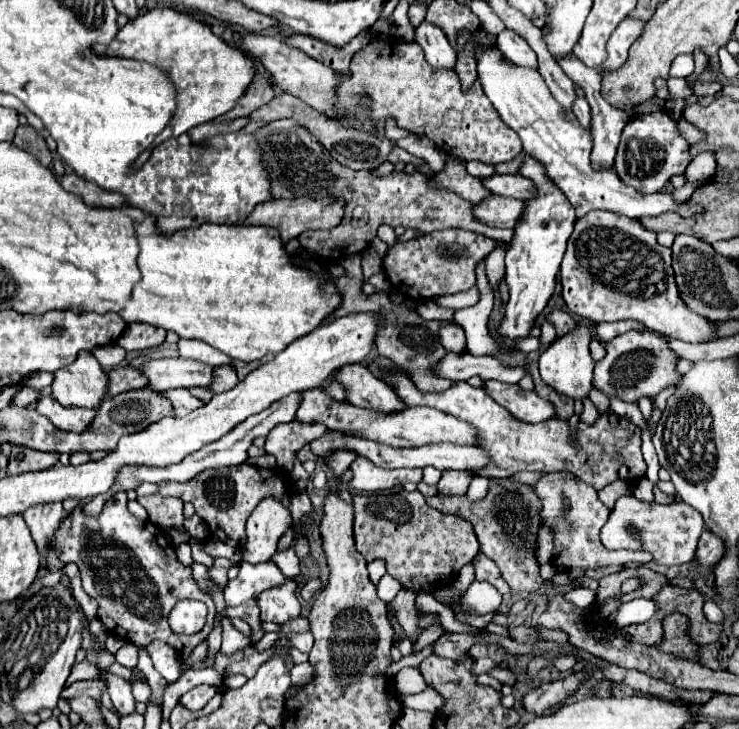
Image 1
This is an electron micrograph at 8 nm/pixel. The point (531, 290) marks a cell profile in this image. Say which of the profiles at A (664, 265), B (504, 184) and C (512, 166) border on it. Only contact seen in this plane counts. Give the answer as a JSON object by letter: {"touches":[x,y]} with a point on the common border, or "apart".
{"A":{"touches":[566,248]},"B":{"touches":[534,185]},"C":{"touches":[522,163]}}

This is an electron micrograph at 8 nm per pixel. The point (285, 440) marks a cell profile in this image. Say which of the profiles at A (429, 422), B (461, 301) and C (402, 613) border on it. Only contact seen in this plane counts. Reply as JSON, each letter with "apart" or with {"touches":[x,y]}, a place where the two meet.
{"A":{"touches":[313,422]},"B":"apart","C":"apart"}

